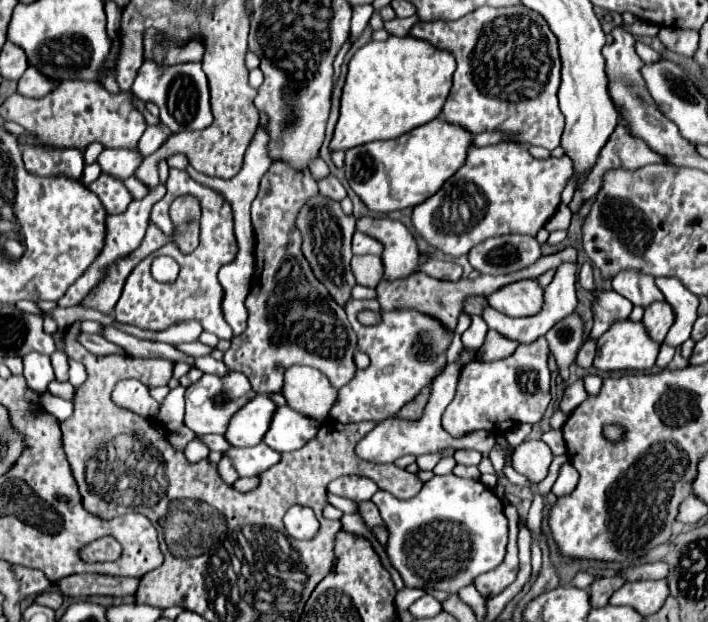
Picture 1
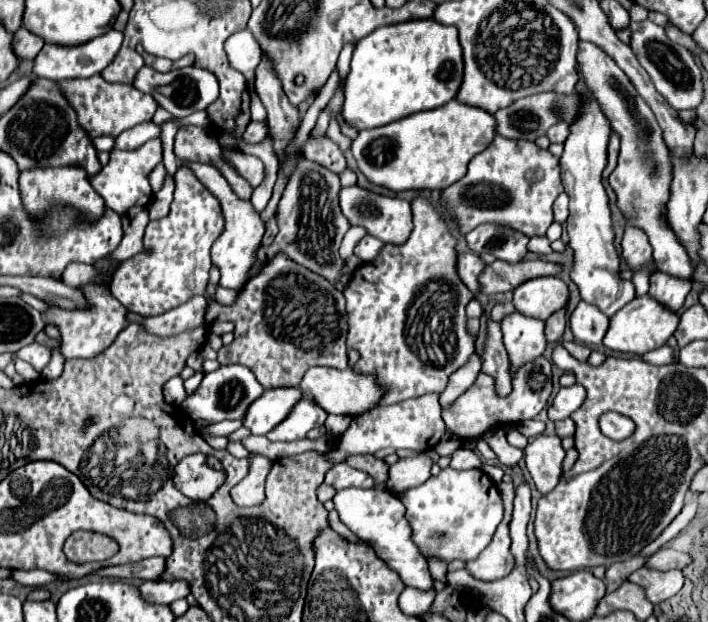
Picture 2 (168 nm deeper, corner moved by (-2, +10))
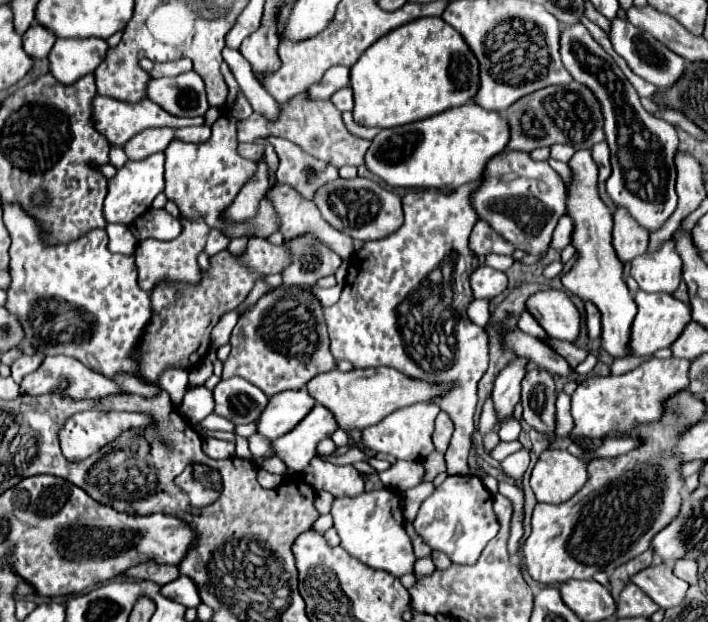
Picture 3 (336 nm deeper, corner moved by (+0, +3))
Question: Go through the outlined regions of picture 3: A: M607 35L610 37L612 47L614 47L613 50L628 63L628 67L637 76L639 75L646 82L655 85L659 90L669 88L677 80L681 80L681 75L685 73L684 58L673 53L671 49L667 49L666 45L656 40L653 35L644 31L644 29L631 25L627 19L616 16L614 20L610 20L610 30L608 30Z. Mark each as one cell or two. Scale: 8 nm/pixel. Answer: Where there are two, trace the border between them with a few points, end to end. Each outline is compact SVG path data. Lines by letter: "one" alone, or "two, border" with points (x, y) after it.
A: one

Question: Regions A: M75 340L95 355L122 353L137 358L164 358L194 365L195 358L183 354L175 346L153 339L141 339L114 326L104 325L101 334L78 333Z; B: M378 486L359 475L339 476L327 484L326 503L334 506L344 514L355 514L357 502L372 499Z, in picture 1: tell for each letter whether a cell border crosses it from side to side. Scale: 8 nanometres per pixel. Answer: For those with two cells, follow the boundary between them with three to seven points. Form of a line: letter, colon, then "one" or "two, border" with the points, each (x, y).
A: two, border (100, 335), (115, 343), (125, 353)
B: two, border (327, 493), (331, 492), (352, 499), (356, 503)

